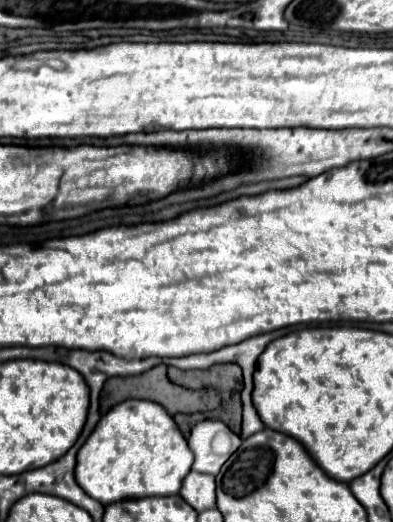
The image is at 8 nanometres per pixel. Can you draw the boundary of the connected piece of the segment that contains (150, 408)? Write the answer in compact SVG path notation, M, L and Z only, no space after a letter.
M126 400L100 418L98 426L78 452L76 480L100 504L126 498L178 494L194 456L174 418L164 406L150 400Z

